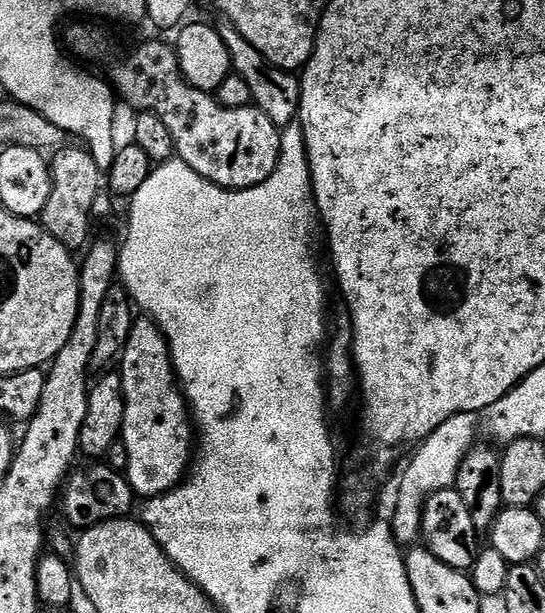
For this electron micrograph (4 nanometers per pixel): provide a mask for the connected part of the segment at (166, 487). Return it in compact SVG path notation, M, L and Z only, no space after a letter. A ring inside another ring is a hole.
M146 316L136 317L123 349L121 365L125 400L121 446L127 449L125 477L136 495L157 498L170 493L188 477L192 465L193 415L171 362L171 349L156 322Z

